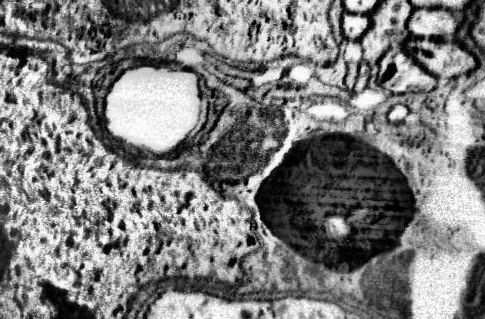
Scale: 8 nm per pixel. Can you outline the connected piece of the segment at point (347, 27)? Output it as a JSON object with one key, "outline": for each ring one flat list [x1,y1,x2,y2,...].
{"outline":[[343,13,343,19,341,19,341,29,343,29,343,35,345,39,359,39,365,29,369,27,369,17,367,15,353,15,353,13]]}

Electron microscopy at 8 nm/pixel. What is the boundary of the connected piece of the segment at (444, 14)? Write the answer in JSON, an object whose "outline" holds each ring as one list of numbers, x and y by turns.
{"outline":[[413,9,407,29,413,37,437,39,445,35,453,35,459,27,459,21,451,11,445,9]]}

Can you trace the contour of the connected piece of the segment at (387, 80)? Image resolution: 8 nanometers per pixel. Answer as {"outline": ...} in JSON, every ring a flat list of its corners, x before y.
{"outline":[[393,45,379,59,377,65,379,65,377,83,391,93,431,91,437,83,437,79,431,73,427,73,403,51,403,45]]}

